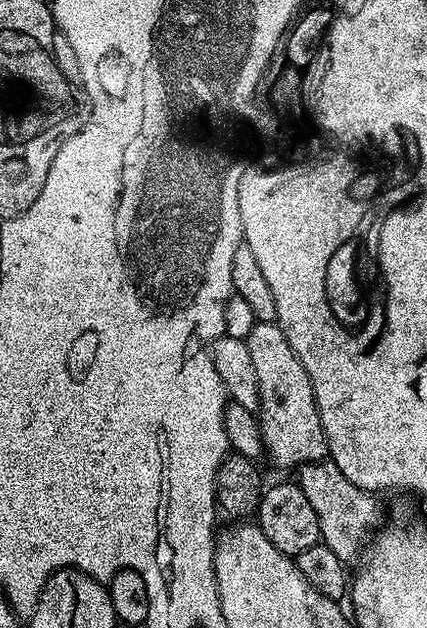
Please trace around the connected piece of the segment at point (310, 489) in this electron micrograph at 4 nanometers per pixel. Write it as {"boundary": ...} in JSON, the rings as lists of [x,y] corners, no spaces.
{"boundary":[[[330,458],[314,464],[301,464],[298,475],[300,489],[306,494],[310,506],[314,506],[314,514],[318,514],[322,543],[330,546],[340,560],[355,561],[381,523],[380,504],[376,501],[379,499],[373,493],[354,486],[354,482],[350,482],[350,478],[346,478],[346,474],[342,474],[342,470],[338,470]]]}

